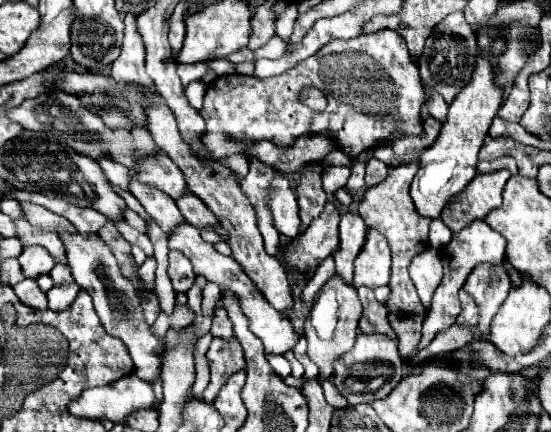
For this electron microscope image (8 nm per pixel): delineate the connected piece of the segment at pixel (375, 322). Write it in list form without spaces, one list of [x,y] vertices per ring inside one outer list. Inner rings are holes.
[[[359,286],[357,294],[359,294],[359,300],[363,304],[363,316],[359,320],[361,332],[363,334],[375,334],[375,332],[379,332],[379,334],[395,338],[395,332],[391,332],[391,326],[387,324],[385,306],[375,300],[373,290],[367,288],[367,286]]]

